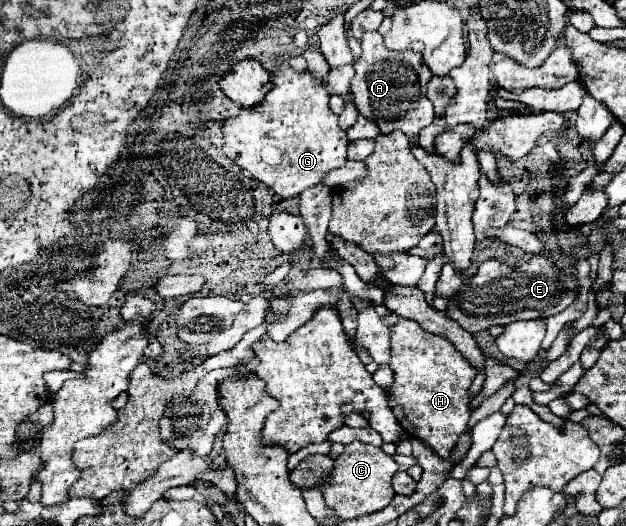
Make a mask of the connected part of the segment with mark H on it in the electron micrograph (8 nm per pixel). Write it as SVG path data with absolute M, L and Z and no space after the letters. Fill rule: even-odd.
M400 317L398 323L390 327L390 341L390 369L394 371L394 383L386 393L388 405L410 437L424 441L438 457L448 459L458 445L460 435L470 431L470 385L478 369L468 365L468 359L444 335L428 333L420 329L416 321Z

